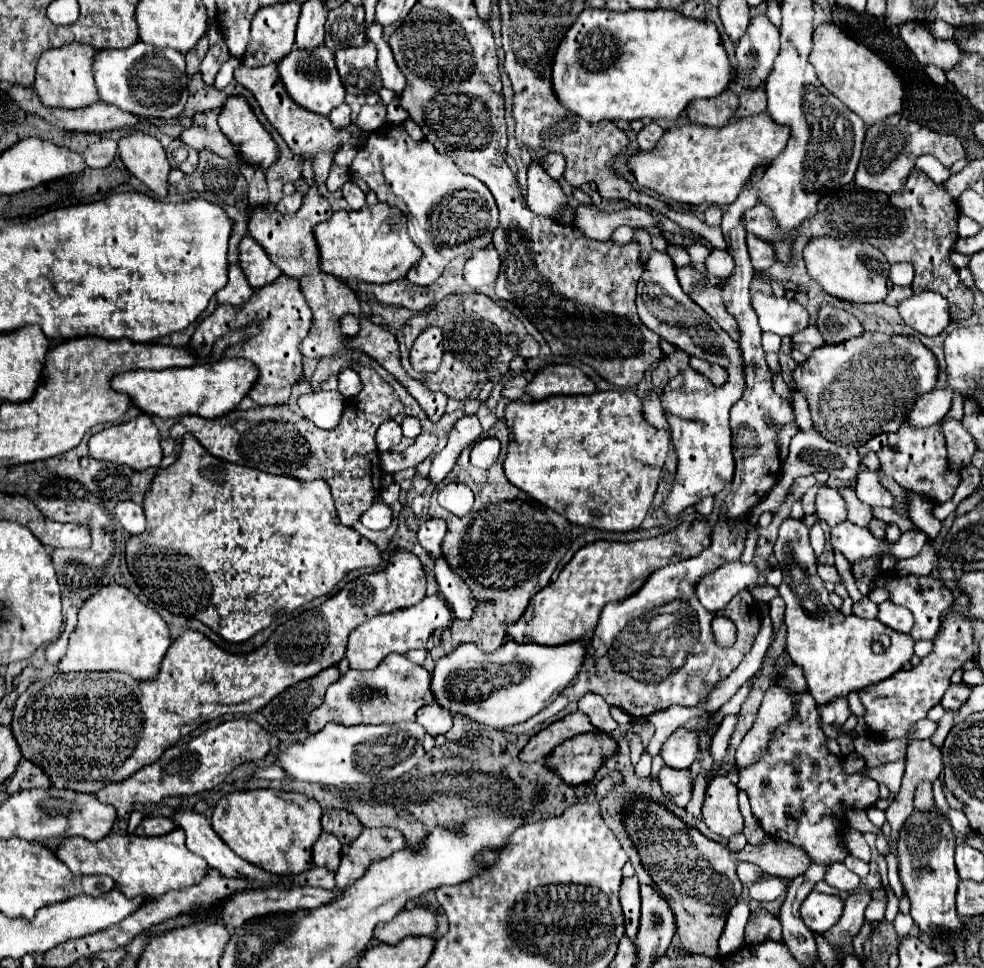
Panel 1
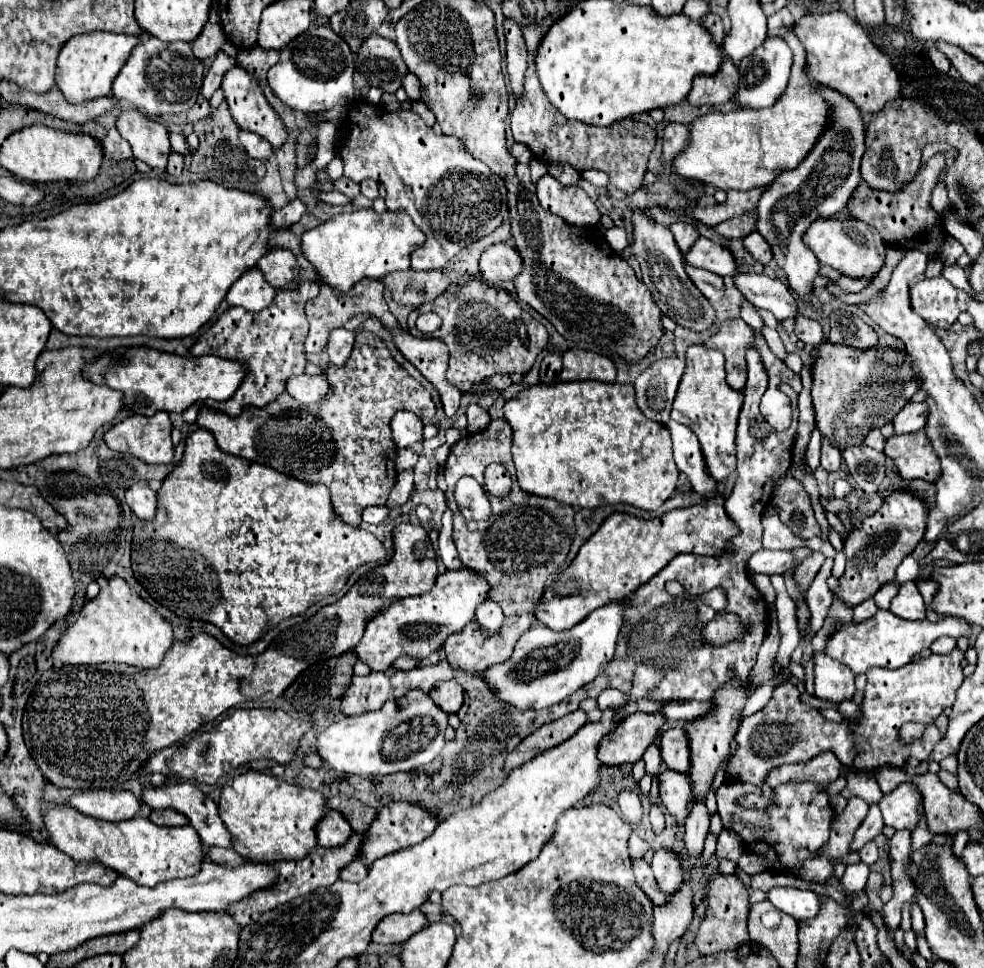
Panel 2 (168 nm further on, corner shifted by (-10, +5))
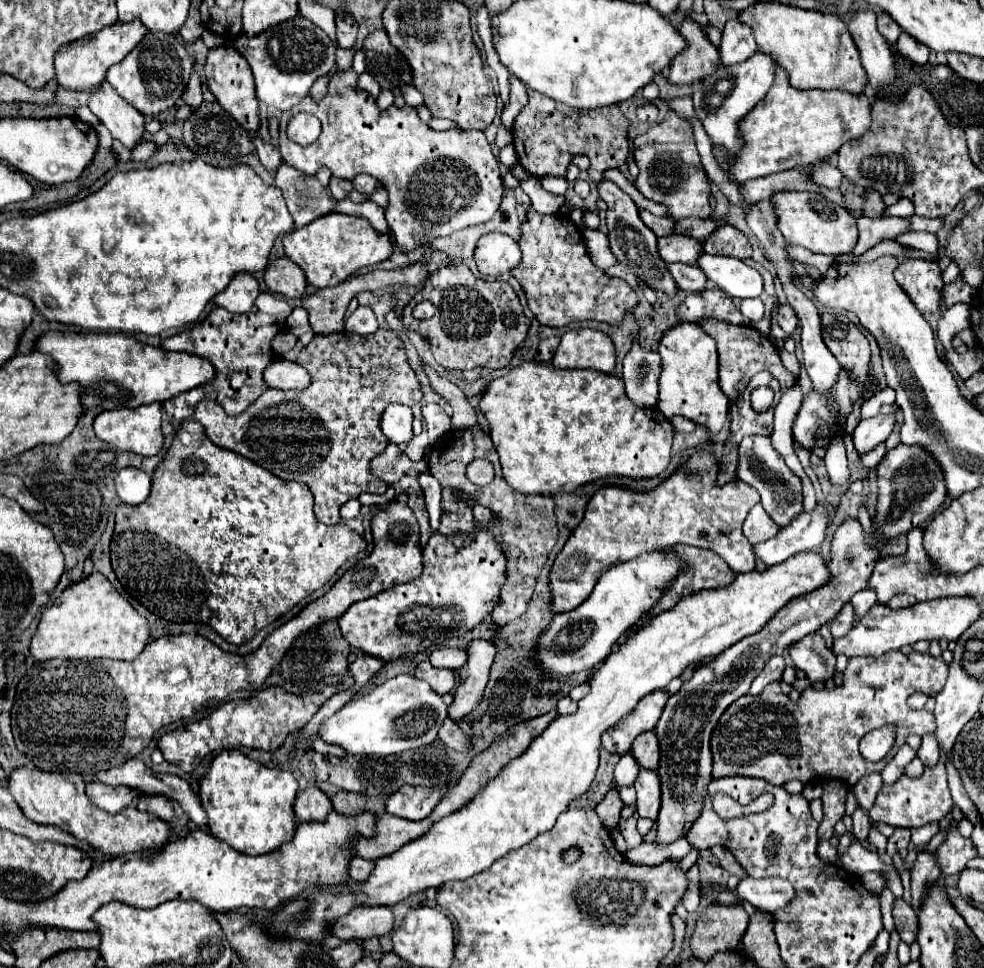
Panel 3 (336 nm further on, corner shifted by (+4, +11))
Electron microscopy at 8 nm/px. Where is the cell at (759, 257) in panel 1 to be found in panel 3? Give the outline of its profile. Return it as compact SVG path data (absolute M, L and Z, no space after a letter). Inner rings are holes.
M720 225L704 241L704 251L712 253L712 255L730 255L730 257L736 257L742 261L752 257L752 245L750 245L748 237L732 225Z

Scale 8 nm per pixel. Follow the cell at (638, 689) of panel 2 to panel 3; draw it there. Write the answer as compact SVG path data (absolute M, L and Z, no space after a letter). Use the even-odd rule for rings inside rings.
M808 551L808 553L798 553L780 565L766 567L766 571L762 571L762 573L760 571L740 573L734 577L734 581L730 585L716 587L716 589L704 589L704 591L682 597L672 609L654 615L646 625L628 633L626 641L616 651L610 653L608 661L604 661L598 667L598 671L594 671L592 679L590 679L590 693L578 701L578 711L574 715L556 717L544 729L544 733L540 733L530 743L530 747L526 749L524 755L516 757L510 765L506 765L506 769L502 769L502 773L496 779L488 781L484 791L480 791L458 813L452 813L452 815L440 819L436 825L432 825L432 829L426 835L404 845L400 851L392 853L390 857L378 859L376 869L372 871L372 875L364 883L360 883L358 893L352 889L346 889L338 895L328 893L324 889L304 891L298 897L294 897L290 903L286 903L282 909L278 909L272 917L266 917L262 921L264 927L272 935L286 935L286 937L304 939L308 943L320 943L328 931L326 925L330 925L334 919L338 919L342 915L348 915L348 911L354 905L394 905L394 903L404 901L408 895L424 893L426 889L438 887L438 885L448 883L448 881L468 879L468 877L488 869L496 859L504 857L508 851L518 849L518 847L526 845L528 841L532 841L536 835L552 829L558 815L564 813L564 809L570 805L570 801L574 801L576 797L580 797L584 791L590 789L590 783L592 783L596 769L598 769L598 751L602 747L602 743L600 743L602 733L606 729L614 727L622 717L626 717L644 695L666 687L674 677L680 677L684 673L684 669L694 667L702 659L720 655L724 649L728 649L736 641L740 641L748 635L754 635L788 601L792 601L794 597L812 593L818 587L826 585L828 581L830 581L830 573L828 573L826 559L820 553Z

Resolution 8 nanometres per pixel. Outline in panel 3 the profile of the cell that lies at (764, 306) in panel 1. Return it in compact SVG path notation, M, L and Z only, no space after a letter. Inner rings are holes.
M702 253L696 265L730 297L760 297L764 289L760 273L736 257Z

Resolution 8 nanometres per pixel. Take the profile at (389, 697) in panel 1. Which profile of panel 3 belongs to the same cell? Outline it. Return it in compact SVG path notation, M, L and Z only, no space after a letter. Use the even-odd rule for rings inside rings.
M442 647L430 653L430 663L436 667L448 667L452 671L460 669L468 659L466 649L456 649L456 647Z

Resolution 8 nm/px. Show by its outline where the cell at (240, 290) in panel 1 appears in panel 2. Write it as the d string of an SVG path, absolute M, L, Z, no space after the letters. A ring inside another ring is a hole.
M252 267L250 271L246 271L246 275L242 275L242 279L238 279L238 283L234 283L234 287L230 287L226 301L230 305L240 305L246 311L256 313L268 307L274 295L274 287L270 287L262 273L256 267Z

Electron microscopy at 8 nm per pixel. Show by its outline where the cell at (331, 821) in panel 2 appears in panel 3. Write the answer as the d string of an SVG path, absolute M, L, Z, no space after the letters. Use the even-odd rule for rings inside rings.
M306 787L298 791L294 813L300 823L324 821L330 809L332 809L332 803L328 801L328 797L324 797L324 791L320 791L318 787Z

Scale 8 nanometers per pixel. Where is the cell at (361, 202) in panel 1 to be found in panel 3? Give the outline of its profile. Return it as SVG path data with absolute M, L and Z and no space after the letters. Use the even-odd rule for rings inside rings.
M358 175L352 183L354 183L354 189L358 193L364 193L364 195L370 195L370 193L374 193L380 187L380 181L374 179L372 175Z

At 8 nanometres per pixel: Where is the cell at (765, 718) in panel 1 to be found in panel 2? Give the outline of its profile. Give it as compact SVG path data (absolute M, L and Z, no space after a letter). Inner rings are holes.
M956 647L946 655L930 655L928 659L912 661L898 671L878 667L870 669L866 673L868 685L864 691L864 701L860 705L864 715L858 723L832 723L824 719L818 709L804 707L804 703L798 699L800 693L796 691L794 683L786 681L778 685L770 703L762 711L742 721L736 735L738 753L728 765L728 777L760 785L762 791L770 793L772 799L772 789L762 785L770 769L784 763L810 761L822 751L834 751L842 765L866 771L874 771L884 765L902 767L908 755L918 757L918 761L928 761L934 745L940 741L940 731L934 725L934 719L942 713L944 707L954 703L956 689L964 681L960 667L962 659L964 651ZM908 721L926 725L922 737L912 743L900 741L900 727Z

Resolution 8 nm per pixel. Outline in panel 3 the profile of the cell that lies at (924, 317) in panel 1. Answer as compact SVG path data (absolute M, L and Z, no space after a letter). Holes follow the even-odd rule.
M902 259L894 271L896 281L908 293L912 303L922 311L936 311L942 295L942 271L936 261Z

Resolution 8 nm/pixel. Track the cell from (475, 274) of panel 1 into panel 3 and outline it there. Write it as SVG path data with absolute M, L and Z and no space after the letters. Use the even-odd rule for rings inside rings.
M490 233L480 237L474 261L484 277L500 277L510 273L522 259L518 243L504 233Z

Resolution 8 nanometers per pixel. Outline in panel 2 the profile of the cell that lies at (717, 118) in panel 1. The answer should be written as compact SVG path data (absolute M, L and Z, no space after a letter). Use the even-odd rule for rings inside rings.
M726 59L720 67L720 71L714 75L714 77L696 77L694 79L694 85L692 85L692 91L688 95L688 103L690 105L722 105L722 103L728 103L734 99L734 91L738 89L738 69L736 65Z

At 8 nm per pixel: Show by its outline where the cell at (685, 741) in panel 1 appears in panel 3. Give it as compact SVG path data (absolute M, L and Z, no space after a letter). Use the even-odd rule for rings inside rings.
M646 731L632 743L632 755L642 769L656 769L660 761L660 747L654 731Z

